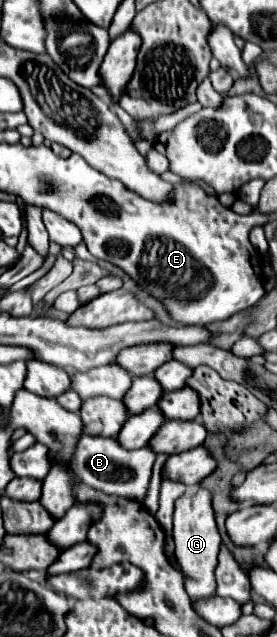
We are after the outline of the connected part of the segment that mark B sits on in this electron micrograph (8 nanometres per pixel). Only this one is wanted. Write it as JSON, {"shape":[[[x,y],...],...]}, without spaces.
{"shape":[[[83,434],[79,436],[77,446],[73,450],[71,468],[85,484],[91,484],[93,488],[99,488],[103,492],[111,492],[117,496],[131,496],[131,500],[141,502],[151,482],[153,462],[155,462],[155,454],[151,452],[149,446],[139,450],[125,450],[123,446],[119,446],[115,438]]]}

